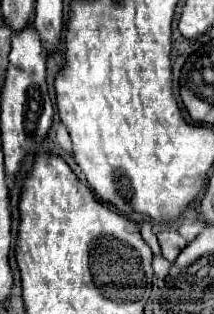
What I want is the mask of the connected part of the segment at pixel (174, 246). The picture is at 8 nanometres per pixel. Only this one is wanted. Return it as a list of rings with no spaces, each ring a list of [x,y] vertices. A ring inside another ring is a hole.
[[[164,229],[164,231],[158,231],[156,235],[162,247],[162,257],[166,257],[170,263],[174,263],[178,253],[188,245],[188,241],[176,229]]]

